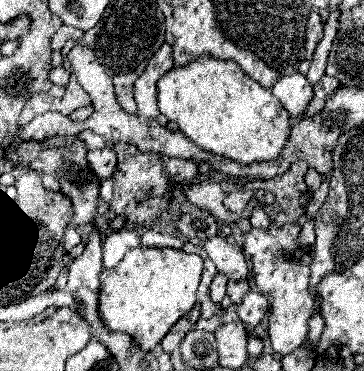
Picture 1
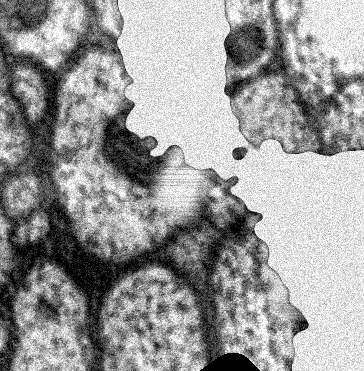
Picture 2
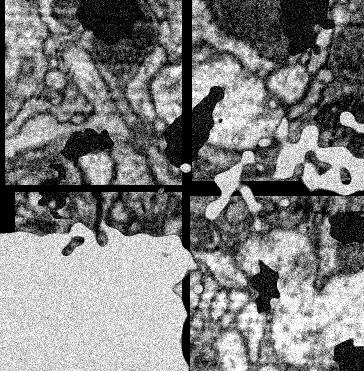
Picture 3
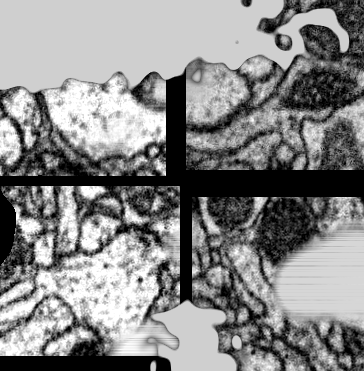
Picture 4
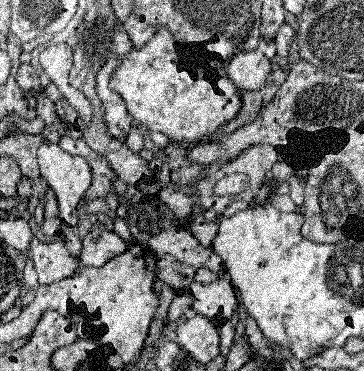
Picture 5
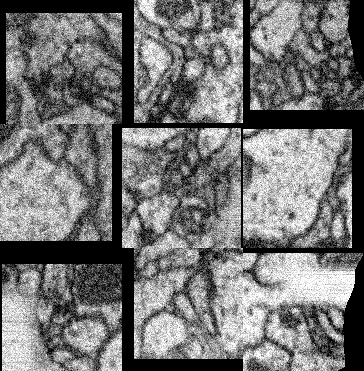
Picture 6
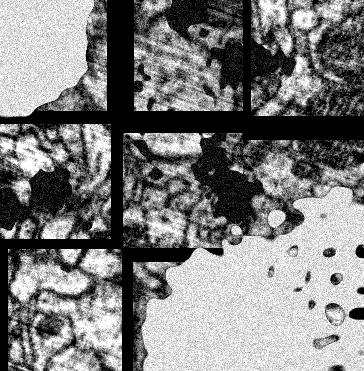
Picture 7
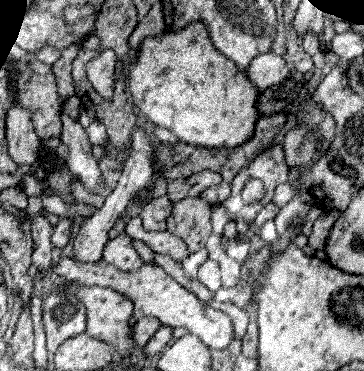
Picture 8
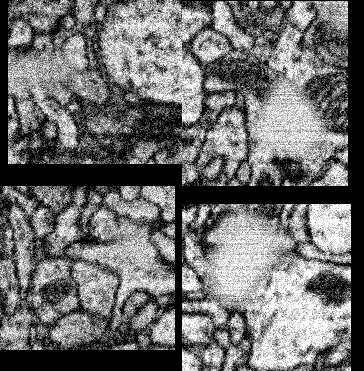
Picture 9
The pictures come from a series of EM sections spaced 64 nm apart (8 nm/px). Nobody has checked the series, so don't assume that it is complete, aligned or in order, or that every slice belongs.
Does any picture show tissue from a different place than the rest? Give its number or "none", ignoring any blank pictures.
2

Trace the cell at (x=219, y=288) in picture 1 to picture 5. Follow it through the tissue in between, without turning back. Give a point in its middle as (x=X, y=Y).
(x=183, y=302)

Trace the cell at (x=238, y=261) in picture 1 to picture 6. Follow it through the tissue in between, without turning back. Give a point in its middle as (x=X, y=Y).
(x=168, y=247)

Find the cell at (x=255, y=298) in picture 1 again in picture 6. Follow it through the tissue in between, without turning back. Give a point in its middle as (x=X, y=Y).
(x=140, y=297)

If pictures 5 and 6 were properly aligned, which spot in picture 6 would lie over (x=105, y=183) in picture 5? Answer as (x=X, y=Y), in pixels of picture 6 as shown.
(x=227, y=187)

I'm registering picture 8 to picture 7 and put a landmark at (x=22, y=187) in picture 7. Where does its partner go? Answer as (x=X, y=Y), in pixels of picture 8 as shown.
(x=63, y=184)

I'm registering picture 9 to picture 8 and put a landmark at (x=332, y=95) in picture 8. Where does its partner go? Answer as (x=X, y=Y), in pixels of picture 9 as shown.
(x=283, y=65)

